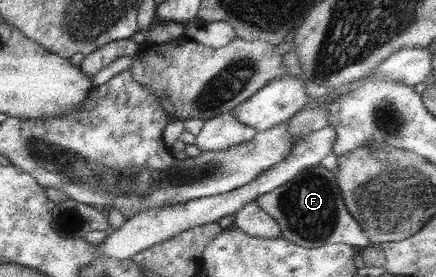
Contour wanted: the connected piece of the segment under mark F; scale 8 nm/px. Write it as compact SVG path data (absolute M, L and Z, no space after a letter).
M320 164L306 167L293 179L258 195L254 202L279 226L280 237L311 249L323 244L347 244L366 247L369 241L343 205L334 174Z

